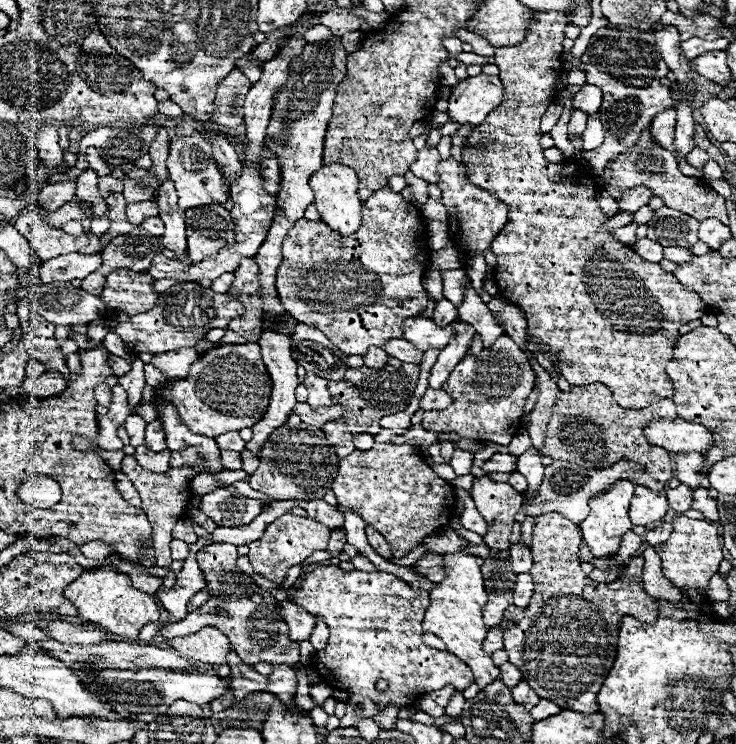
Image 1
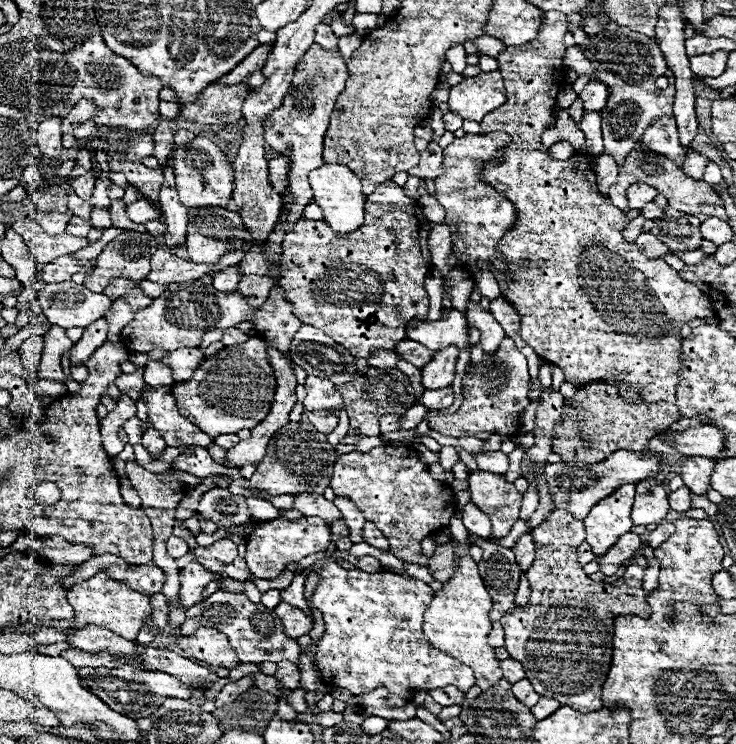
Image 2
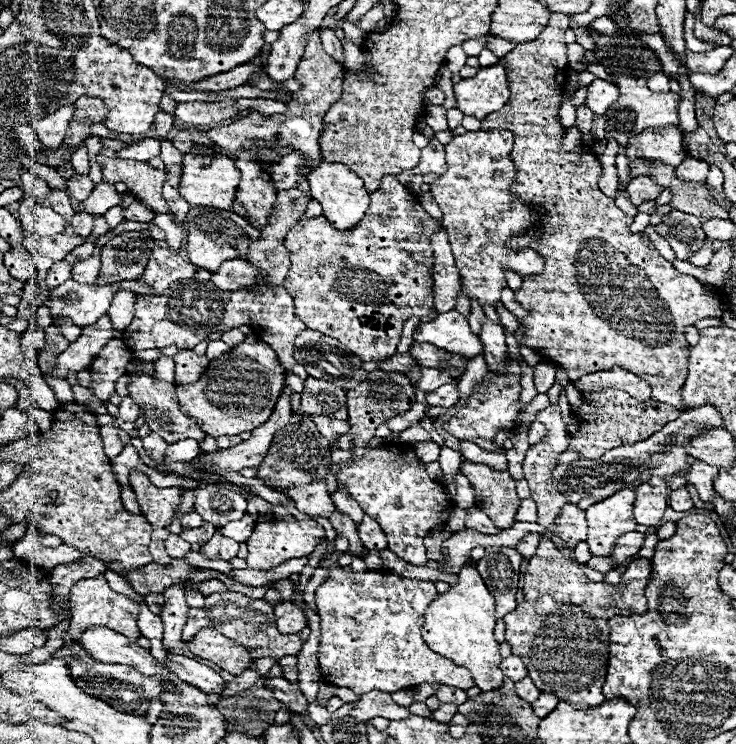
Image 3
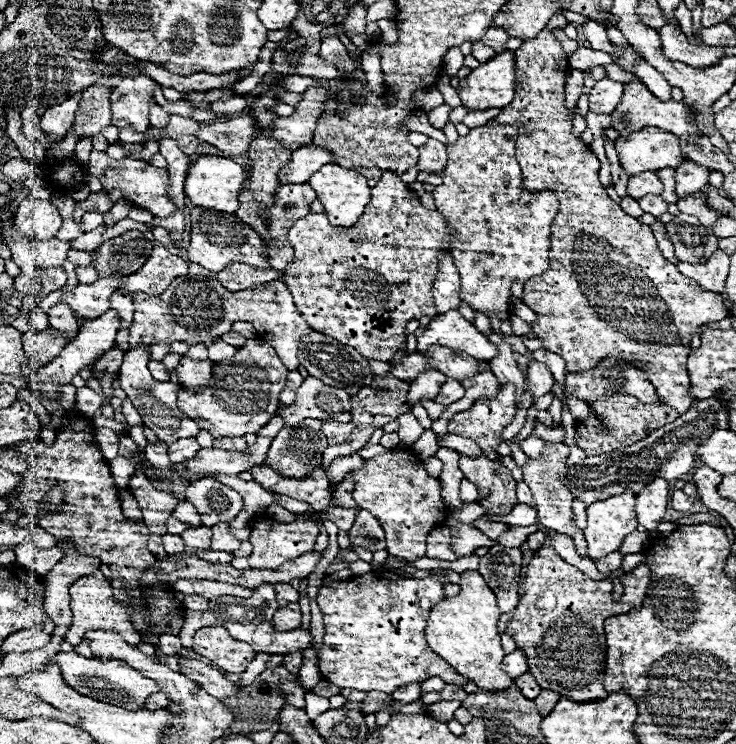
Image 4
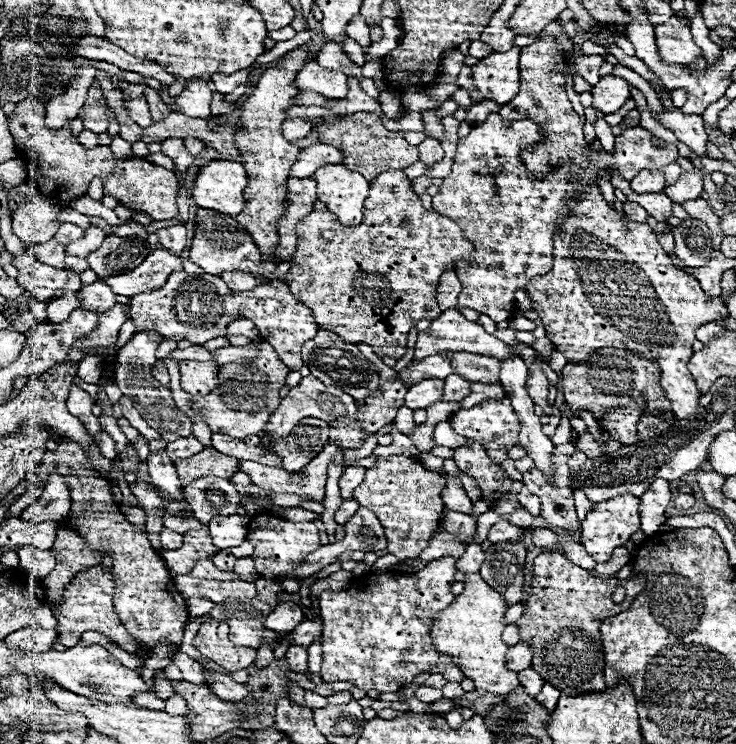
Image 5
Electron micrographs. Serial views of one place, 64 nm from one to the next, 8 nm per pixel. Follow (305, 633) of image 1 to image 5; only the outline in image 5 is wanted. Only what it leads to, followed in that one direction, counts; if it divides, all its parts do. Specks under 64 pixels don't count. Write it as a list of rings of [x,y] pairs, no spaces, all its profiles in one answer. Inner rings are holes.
[[[282,602],[274,608],[274,612],[266,618],[266,628],[276,634],[292,632],[300,622],[304,620],[304,614],[298,604],[294,602]]]

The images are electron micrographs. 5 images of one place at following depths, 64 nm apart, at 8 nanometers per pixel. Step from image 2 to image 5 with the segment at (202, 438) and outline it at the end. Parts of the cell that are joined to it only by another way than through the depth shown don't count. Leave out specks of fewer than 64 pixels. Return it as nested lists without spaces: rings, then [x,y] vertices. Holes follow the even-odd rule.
[[[138,332],[132,336],[130,342],[126,342],[124,348],[118,350],[116,356],[116,384],[120,386],[120,390],[124,392],[124,396],[128,396],[136,410],[142,414],[142,418],[148,422],[148,426],[152,426],[162,439],[167,443],[173,442],[184,434],[192,434],[192,420],[176,408],[176,402],[172,398],[172,392],[168,386],[162,386],[154,376],[152,376],[152,364],[156,364],[156,348],[162,342],[162,336],[156,332]]]

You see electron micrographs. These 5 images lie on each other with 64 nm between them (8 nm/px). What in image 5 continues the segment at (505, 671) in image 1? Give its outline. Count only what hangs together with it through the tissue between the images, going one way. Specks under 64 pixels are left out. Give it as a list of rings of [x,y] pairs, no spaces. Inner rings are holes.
[[[516,644],[506,654],[506,666],[516,674],[520,670],[526,670],[530,666],[530,660],[532,660],[532,650],[528,644]]]

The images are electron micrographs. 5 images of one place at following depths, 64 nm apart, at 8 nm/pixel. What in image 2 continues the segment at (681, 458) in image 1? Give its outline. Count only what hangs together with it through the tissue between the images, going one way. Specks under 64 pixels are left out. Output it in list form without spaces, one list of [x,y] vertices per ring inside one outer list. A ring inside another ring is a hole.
[[[684,456],[684,460],[680,462],[680,476],[694,494],[704,494],[710,490],[710,474],[714,470],[714,464],[716,462],[708,458]]]

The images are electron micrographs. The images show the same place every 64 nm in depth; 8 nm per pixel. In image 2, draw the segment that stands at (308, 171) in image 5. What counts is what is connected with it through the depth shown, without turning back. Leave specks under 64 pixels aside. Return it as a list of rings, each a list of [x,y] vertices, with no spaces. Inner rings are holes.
[[[284,156],[268,160],[268,180],[270,180],[270,186],[278,194],[286,192],[286,186],[288,186],[288,168],[290,168],[290,162]]]

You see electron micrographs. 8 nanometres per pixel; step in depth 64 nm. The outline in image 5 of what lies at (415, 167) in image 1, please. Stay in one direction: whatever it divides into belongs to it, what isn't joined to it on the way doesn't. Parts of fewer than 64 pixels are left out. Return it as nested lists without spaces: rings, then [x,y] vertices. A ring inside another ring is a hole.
[[[426,138],[422,144],[418,144],[418,150],[420,150],[420,162],[424,162],[426,166],[434,166],[444,158],[442,144],[434,138]]]

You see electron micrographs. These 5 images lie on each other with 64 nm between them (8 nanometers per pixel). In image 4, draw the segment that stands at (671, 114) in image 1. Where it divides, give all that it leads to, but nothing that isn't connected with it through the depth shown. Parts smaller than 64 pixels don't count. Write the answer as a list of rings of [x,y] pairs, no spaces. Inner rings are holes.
[[[644,128],[636,134],[616,140],[616,150],[622,168],[634,176],[646,170],[676,168],[684,162],[680,152],[680,140],[666,130]]]

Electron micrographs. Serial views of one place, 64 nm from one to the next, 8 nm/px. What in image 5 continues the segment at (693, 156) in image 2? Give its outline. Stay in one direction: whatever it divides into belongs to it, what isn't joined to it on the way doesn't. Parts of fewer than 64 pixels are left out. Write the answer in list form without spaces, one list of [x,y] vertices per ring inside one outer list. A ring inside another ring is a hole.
[[[692,170],[680,174],[680,178],[664,188],[664,194],[672,198],[676,204],[684,204],[686,200],[696,200],[702,194],[702,182],[704,182],[704,172],[702,170]]]

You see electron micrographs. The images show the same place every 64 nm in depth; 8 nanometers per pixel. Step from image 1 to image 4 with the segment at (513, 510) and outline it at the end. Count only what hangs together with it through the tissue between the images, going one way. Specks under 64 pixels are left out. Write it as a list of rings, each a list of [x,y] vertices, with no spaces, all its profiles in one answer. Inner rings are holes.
[[[462,454],[460,470],[464,472],[464,478],[474,482],[476,488],[480,490],[478,502],[480,506],[484,506],[486,514],[504,516],[504,514],[510,514],[510,510],[518,504],[516,480],[512,478],[510,470],[504,468],[502,464],[492,462],[486,456],[472,460]]]

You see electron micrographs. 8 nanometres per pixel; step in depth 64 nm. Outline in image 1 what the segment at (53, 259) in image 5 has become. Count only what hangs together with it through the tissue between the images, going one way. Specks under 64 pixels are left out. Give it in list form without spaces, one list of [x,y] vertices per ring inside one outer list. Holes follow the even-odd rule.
[[[34,212],[18,216],[14,226],[30,240],[34,252],[38,254],[38,258],[42,262],[46,262],[50,258],[56,258],[56,256],[70,254],[70,252],[78,252],[80,248],[84,248],[90,242],[86,234],[72,236],[72,234],[66,234],[64,230],[52,228],[48,224],[34,226],[34,216],[32,214]]]

